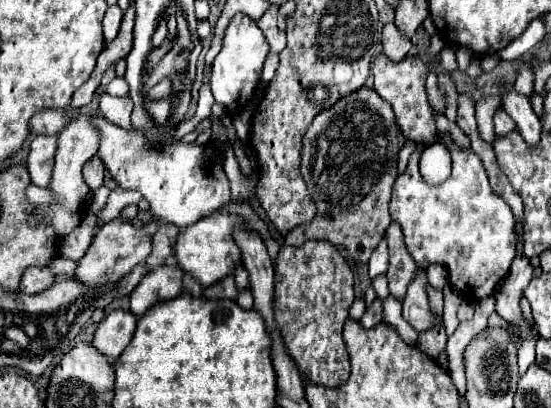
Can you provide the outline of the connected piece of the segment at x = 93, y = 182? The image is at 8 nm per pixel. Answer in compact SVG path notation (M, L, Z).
M94 156L86 166L84 166L84 180L90 186L90 190L98 190L104 184L104 164L98 156Z

